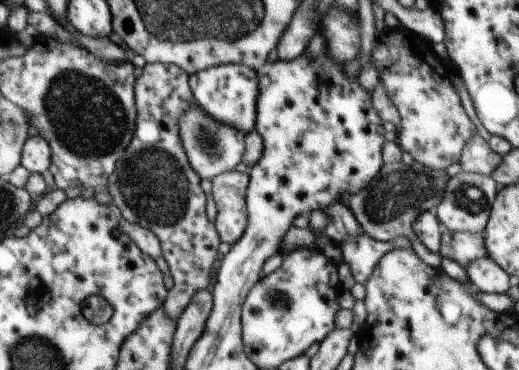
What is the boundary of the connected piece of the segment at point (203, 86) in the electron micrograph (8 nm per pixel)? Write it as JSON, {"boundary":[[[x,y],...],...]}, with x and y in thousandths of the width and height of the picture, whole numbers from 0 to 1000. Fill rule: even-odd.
{"boundary":[[[422,173],[368,200],[362,222],[378,278],[416,330],[476,365],[491,351],[497,214],[493,192],[468,173]]]}

